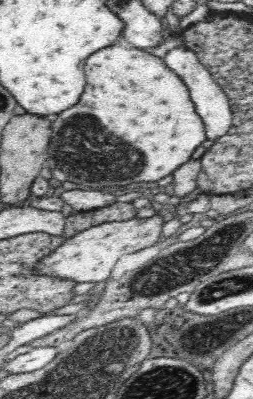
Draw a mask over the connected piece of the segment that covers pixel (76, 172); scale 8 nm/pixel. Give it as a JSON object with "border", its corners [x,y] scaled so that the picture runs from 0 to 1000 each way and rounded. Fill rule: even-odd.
{"border":[[[439,110],[352,140],[336,188],[344,218],[320,238],[320,258],[241,288],[225,286],[206,308],[178,416],[237,456],[273,454],[344,476],[621,456],[755,398],[763,378],[814,351],[802,296],[771,273],[743,218],[700,183],[660,168],[644,145],[597,135],[589,125]],[[399,333],[423,333],[431,348],[399,348]]]}

